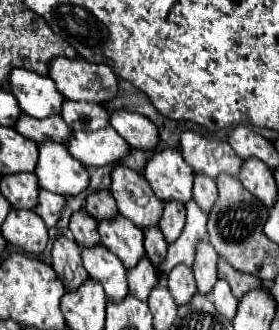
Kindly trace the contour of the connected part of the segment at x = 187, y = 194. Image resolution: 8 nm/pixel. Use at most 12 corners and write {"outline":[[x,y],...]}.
{"outline":[[177,148],[155,152],[143,176],[161,200],[193,198],[193,168]]}

